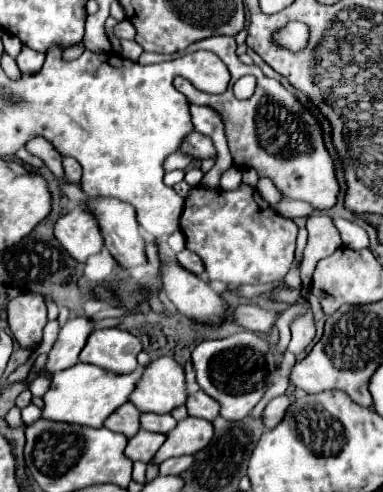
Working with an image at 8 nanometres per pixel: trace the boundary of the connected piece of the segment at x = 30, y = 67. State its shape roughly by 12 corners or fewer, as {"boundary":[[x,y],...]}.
{"boundary":[[24,45],[16,57],[22,73],[38,71],[44,53]]}

